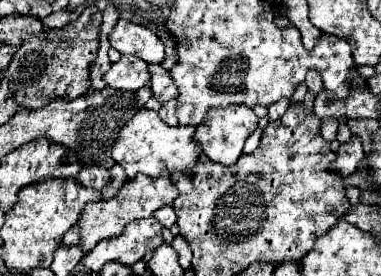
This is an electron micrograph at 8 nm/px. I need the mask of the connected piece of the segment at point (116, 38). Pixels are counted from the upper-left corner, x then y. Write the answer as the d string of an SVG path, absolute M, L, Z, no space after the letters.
M118 20L110 34L110 46L120 54L138 56L148 64L160 64L164 60L164 42L152 30L146 30L134 22Z

